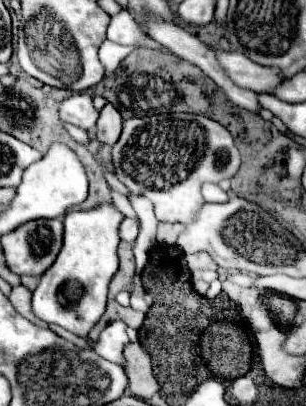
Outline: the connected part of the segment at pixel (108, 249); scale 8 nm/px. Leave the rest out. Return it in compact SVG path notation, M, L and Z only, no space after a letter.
M101 204L91 210L71 210L65 216L63 248L55 264L43 274L33 292L33 312L47 324L59 324L77 336L87 338L99 322L107 304L107 288L119 268L117 246L123 214L113 204Z

